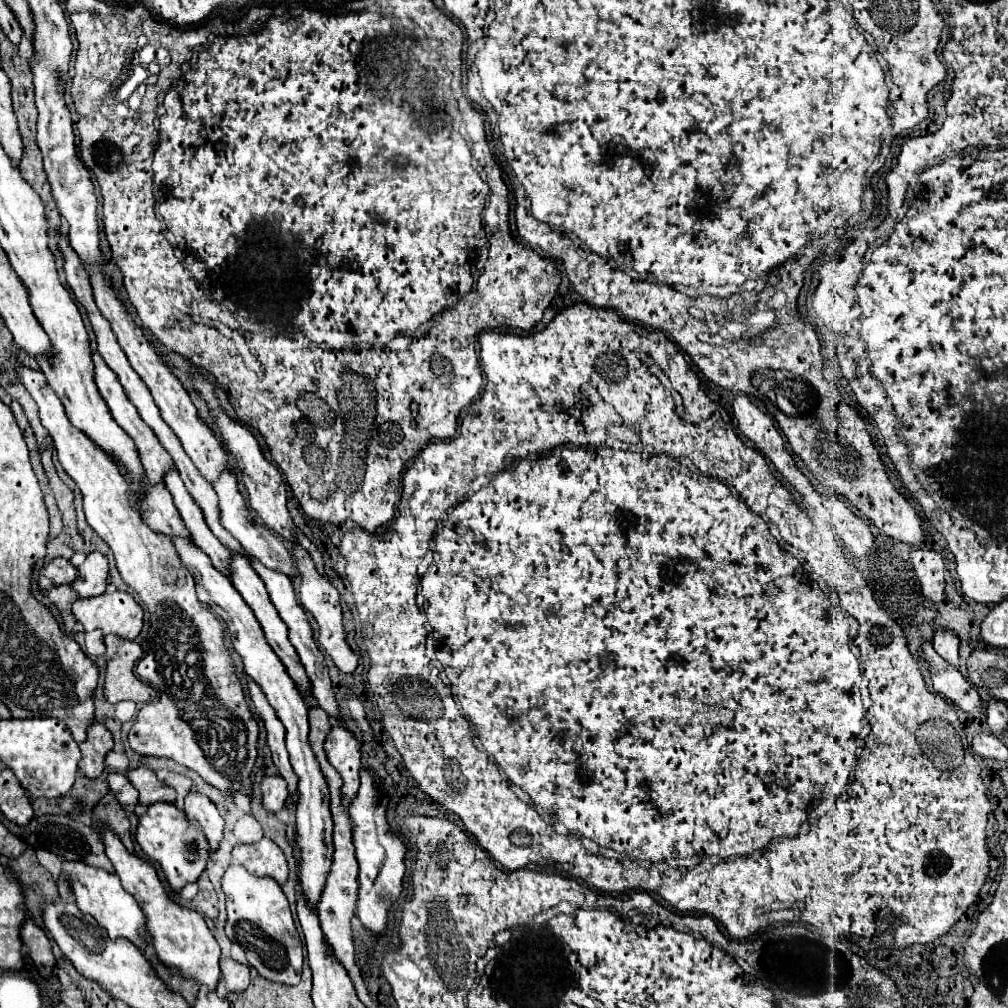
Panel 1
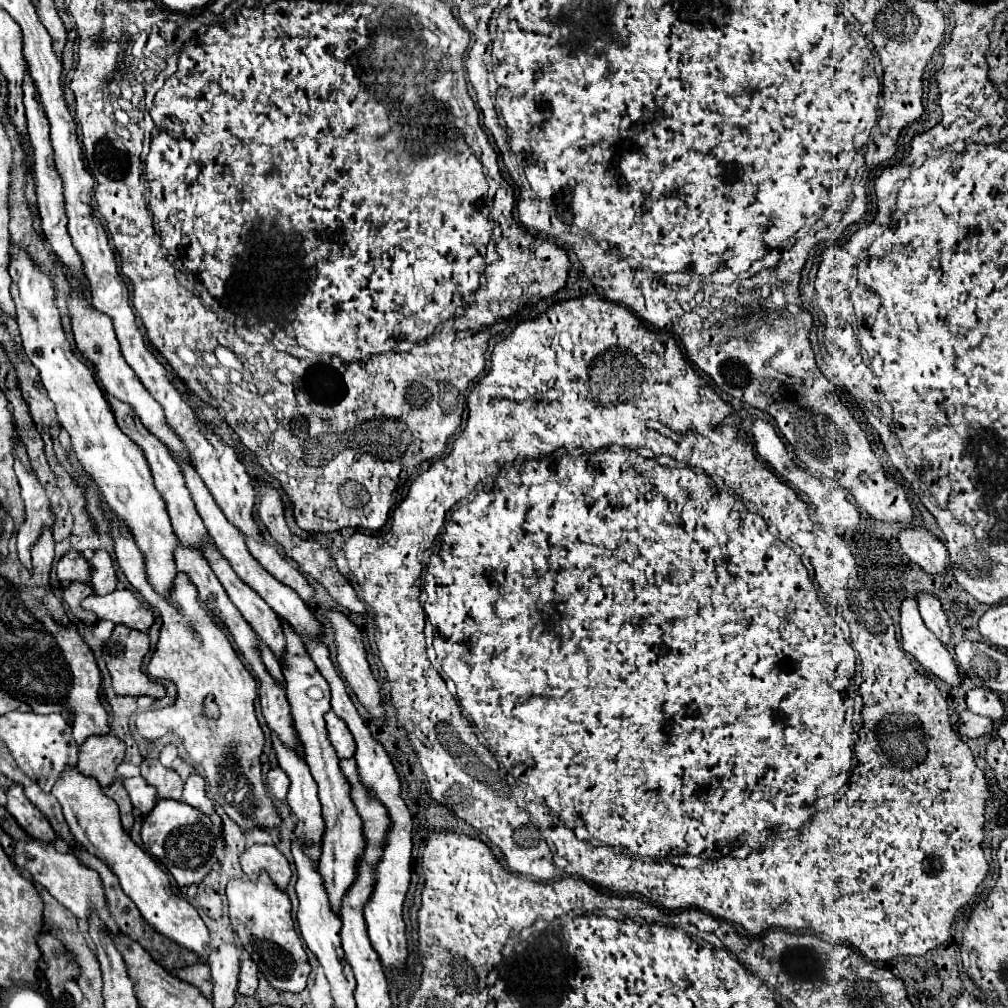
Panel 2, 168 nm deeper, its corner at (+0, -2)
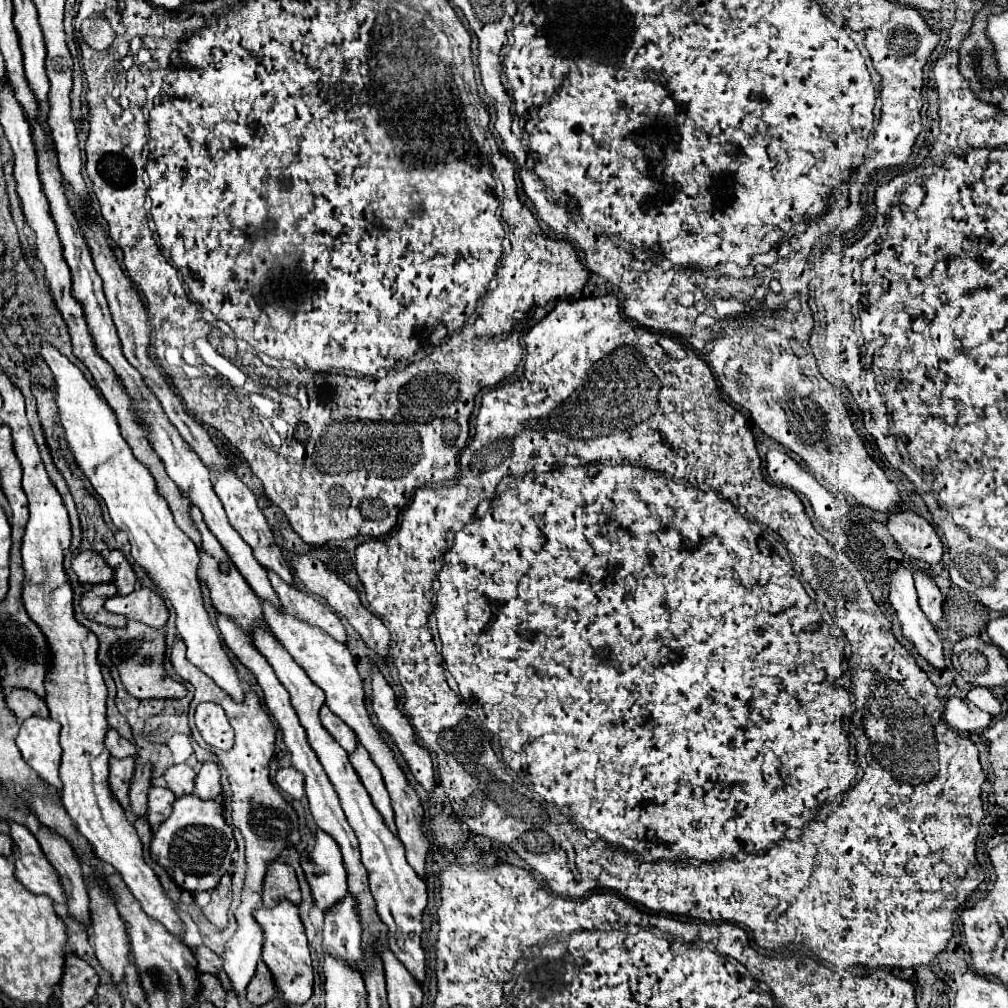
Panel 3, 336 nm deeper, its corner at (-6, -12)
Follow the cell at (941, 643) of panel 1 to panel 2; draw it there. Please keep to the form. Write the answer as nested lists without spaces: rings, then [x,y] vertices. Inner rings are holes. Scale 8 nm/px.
[[[918,592],[916,600],[918,600],[918,606],[920,606],[920,614],[922,614],[924,624],[940,638],[942,644],[948,644],[950,626],[948,626],[948,618],[942,610],[940,600],[934,594],[928,594],[928,592]]]

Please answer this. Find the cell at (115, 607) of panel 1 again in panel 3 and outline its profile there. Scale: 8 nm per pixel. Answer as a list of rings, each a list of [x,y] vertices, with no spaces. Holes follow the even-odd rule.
[[[136,588],[128,596],[112,596],[106,600],[104,608],[108,612],[124,616],[126,620],[136,620],[156,630],[164,628],[168,620],[168,610],[164,606],[164,600],[148,588]]]

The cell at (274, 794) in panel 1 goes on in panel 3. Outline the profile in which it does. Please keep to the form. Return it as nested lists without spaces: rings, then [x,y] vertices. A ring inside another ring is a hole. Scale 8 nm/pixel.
[[[282,768],[276,772],[276,784],[284,790],[292,800],[300,800],[304,796],[304,776],[294,768]]]

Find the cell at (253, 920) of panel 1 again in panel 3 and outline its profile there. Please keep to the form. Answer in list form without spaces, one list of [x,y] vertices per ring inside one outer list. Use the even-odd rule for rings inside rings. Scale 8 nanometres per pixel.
[[[280,900],[274,908],[256,908],[254,920],[260,924],[264,932],[262,960],[270,968],[274,976],[274,986],[282,992],[286,1004],[304,1004],[312,996],[314,988],[314,970],[312,958],[304,934],[304,926],[298,918],[298,908],[290,900]]]

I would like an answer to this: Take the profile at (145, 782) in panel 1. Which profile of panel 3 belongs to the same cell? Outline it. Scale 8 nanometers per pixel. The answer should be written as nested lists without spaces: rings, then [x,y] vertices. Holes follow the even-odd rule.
[[[174,764],[164,772],[164,780],[176,798],[192,794],[194,790],[194,770],[188,764]]]

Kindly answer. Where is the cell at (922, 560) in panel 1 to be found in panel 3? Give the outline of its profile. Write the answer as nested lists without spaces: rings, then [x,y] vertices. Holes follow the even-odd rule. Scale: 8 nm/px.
[[[896,512],[888,520],[888,530],[908,558],[936,566],[942,560],[944,546],[928,520],[914,512]]]

